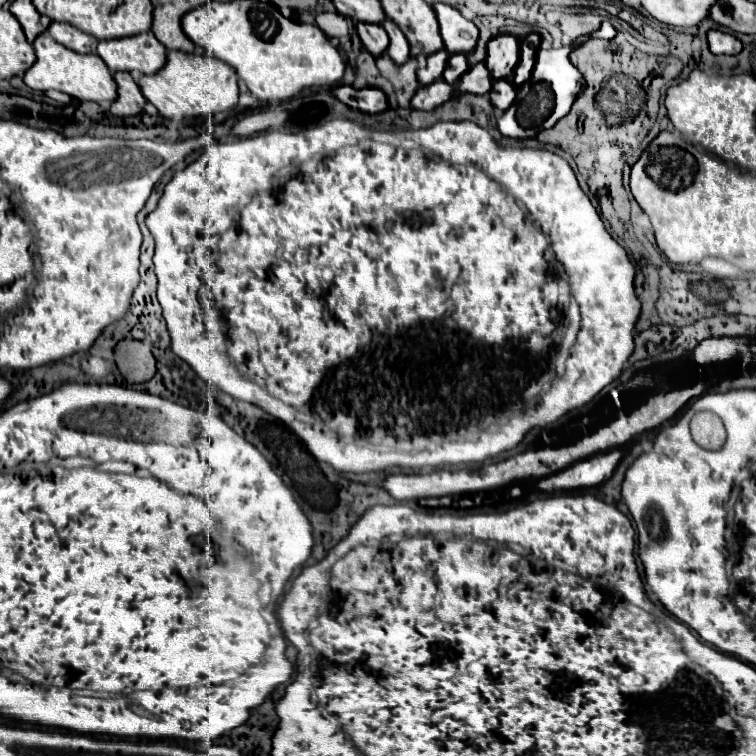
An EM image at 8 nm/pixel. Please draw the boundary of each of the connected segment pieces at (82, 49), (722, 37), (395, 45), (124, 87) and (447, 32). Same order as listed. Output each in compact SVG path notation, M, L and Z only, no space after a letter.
M52 22L48 32L52 34L52 38L56 42L60 42L62 46L66 46L78 54L90 54L96 50L96 44L98 44L98 40L92 34L86 34L80 28L64 24L64 22Z
M710 30L708 44L712 54L738 54L742 50L742 42L736 36L726 34L722 30Z
M386 18L386 22L384 22L384 30L388 32L388 36L390 36L390 46L388 46L388 56L394 60L394 64L396 66L404 66L406 62L408 62L408 58L410 58L410 44L408 44L408 40L406 40L406 36L402 34L402 30L392 22L392 20L388 20Z
M116 72L114 80L118 84L118 98L114 100L110 112L114 116L136 116L142 112L146 98L142 96L138 84L130 76L130 72Z
M432 4L432 8L436 12L440 24L440 36L444 40L446 50L450 54L472 52L478 40L478 28L452 6Z

